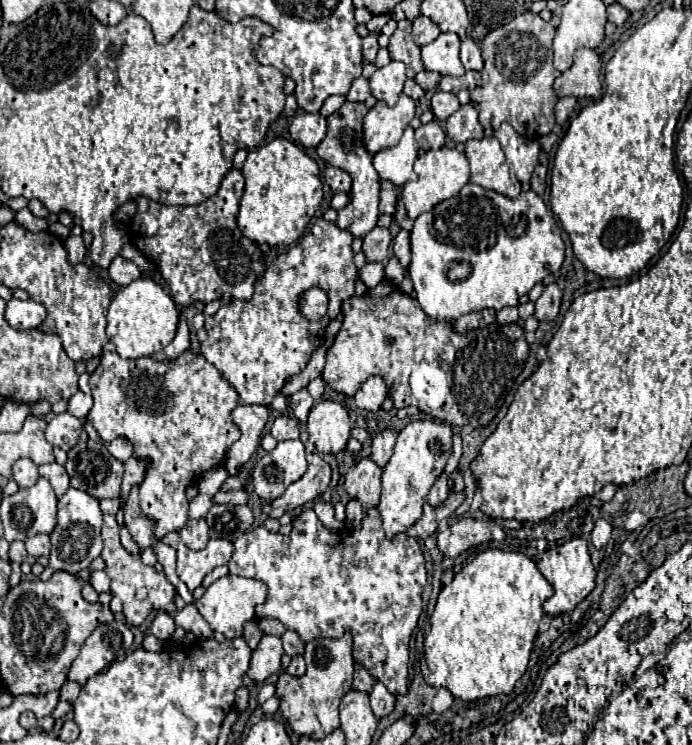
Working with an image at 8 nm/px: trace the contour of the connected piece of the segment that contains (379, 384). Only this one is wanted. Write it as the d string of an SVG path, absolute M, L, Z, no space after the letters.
M370 376L360 386L360 390L354 394L354 400L356 400L358 408L376 412L376 410L380 410L386 396L388 396L388 388L386 388L384 380L380 380L380 376Z

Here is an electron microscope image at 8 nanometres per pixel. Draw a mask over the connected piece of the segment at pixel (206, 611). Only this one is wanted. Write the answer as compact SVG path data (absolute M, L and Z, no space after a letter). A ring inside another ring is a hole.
M222 576L216 582L212 582L204 596L200 600L196 600L196 608L200 610L200 614L206 618L206 622L212 626L214 632L224 634L228 640L242 636L242 628L244 622L254 620L254 606L262 604L266 596L266 584L260 580L252 580L252 578L244 578L244 576Z

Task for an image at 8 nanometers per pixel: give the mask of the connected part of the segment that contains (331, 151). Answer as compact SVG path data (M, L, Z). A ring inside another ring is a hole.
M344 102L338 112L328 116L328 132L326 138L318 144L316 152L318 156L328 162L330 166L338 166L340 170L346 170L352 176L352 190L350 190L350 202L338 212L336 224L348 232L352 232L354 238L364 238L378 222L378 200L380 200L380 176L372 166L372 152L364 146L364 130L362 130L362 118L368 112L368 108L362 102Z

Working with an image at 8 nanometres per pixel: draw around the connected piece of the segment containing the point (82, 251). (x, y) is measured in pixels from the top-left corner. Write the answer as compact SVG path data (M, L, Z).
M70 236L64 240L64 248L68 252L68 262L70 264L80 264L86 256L86 248L82 242L82 236Z

